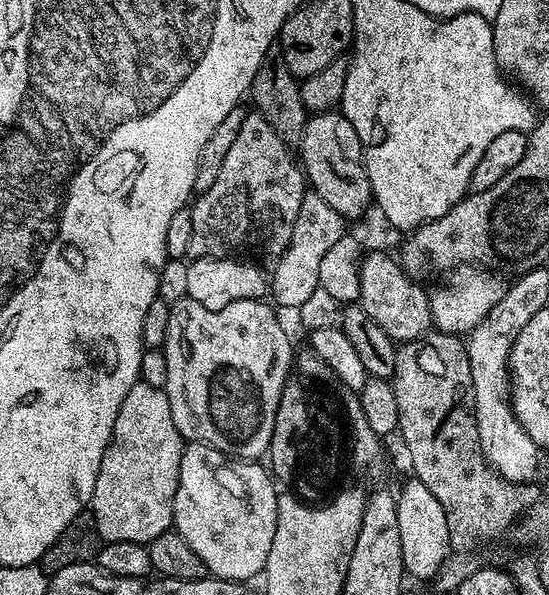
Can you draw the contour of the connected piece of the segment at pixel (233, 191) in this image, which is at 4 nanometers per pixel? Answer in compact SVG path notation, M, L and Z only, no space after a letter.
M248 114L241 122L241 131L233 141L229 154L217 179L209 190L198 193L190 205L193 218L193 235L189 237L187 256L191 260L201 258L223 258L228 254L247 254L243 252L268 252L271 258L278 258L289 246L293 234L293 222L297 222L297 210L301 210L301 198L305 191L305 172L300 161L293 155L289 144L265 122L258 114Z

